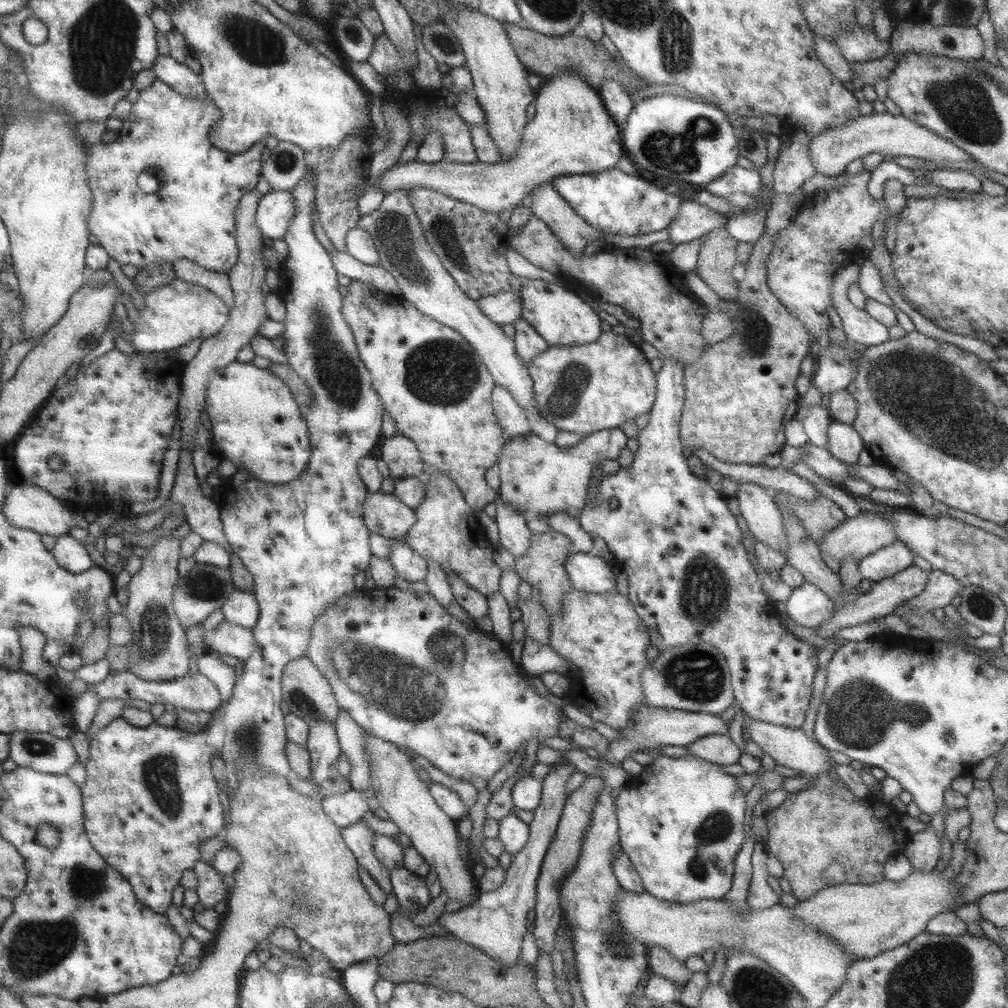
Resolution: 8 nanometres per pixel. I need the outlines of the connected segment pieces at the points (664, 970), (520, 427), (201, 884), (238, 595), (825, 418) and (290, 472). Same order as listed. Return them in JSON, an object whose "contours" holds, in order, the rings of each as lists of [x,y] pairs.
{"contours":[[[[658,947],[648,948],[648,964],[650,972],[663,976],[675,984],[685,986],[689,981],[690,972],[685,963]]],[[[498,384],[494,386],[491,398],[493,412],[497,422],[504,429],[507,438],[522,438],[532,431],[522,406],[514,400],[514,396],[511,396],[510,393],[506,388],[502,388]]],[[[200,859],[194,864],[193,871],[198,880],[196,891],[199,901],[206,909],[214,909],[218,901],[228,900],[229,888],[224,884],[221,872],[216,870],[214,866]]],[[[234,589],[221,606],[225,620],[246,629],[254,629],[259,618],[259,602],[255,593]]],[[[799,402],[796,420],[803,424],[808,440],[814,446],[826,449],[829,443],[828,429],[833,422],[829,411],[822,406],[806,406]]],[[[232,362],[218,368],[208,382],[205,420],[215,446],[236,469],[249,471],[265,484],[297,480],[310,460],[309,428],[292,393],[278,376],[253,363]]]]}

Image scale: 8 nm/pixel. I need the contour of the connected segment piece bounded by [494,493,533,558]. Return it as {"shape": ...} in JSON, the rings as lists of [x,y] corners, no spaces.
{"shape":[[[499,493],[494,504],[497,508],[496,524],[499,528],[498,546],[511,552],[515,558],[520,558],[530,548],[533,532],[528,528],[523,513],[505,504]]]}

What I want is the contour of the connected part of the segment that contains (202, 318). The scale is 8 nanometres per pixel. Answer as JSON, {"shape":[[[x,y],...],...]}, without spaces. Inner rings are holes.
{"shape":[[[173,281],[170,285],[162,286],[150,291],[144,295],[145,305],[138,322],[134,324],[134,334],[124,335],[126,340],[131,343],[136,353],[160,353],[163,351],[172,351],[185,346],[193,340],[213,338],[229,319],[229,306],[219,297],[212,294],[195,294],[190,292],[188,283]]]}

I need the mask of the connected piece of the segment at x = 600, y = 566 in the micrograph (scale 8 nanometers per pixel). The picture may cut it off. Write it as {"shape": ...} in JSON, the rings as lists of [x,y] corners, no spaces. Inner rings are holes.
{"shape":[[[573,552],[565,560],[565,569],[574,589],[604,594],[616,589],[614,569],[596,553]]]}

